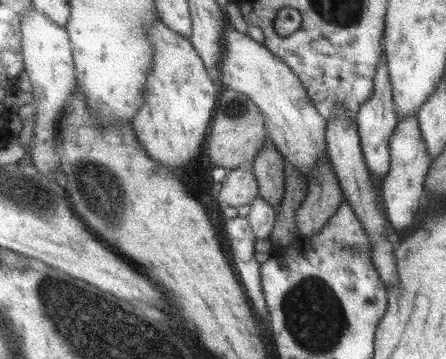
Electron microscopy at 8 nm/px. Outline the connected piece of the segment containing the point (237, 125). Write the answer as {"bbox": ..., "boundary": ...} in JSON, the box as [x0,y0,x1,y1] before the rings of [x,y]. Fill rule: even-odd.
{"bbox":[208,88,270,170],"boundary":[[[228,88],[222,94],[212,130],[208,136],[208,154],[211,164],[216,167],[229,167],[231,170],[252,166],[268,137],[270,137],[268,126],[260,106],[242,92]]]}

